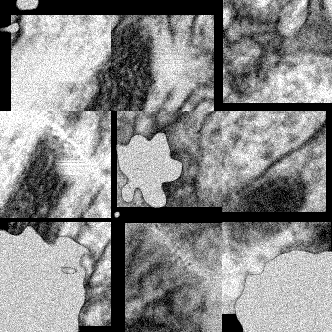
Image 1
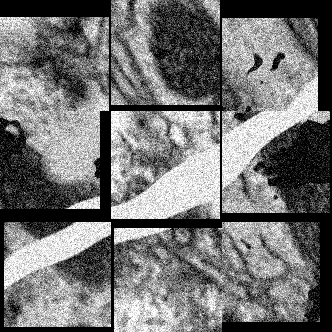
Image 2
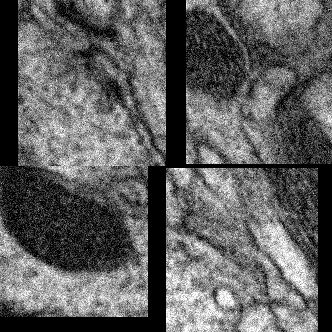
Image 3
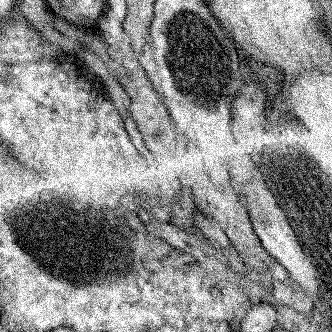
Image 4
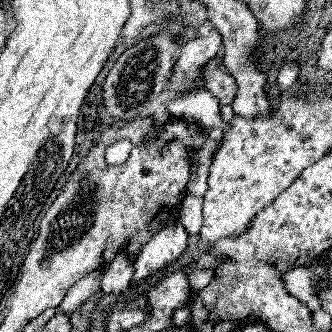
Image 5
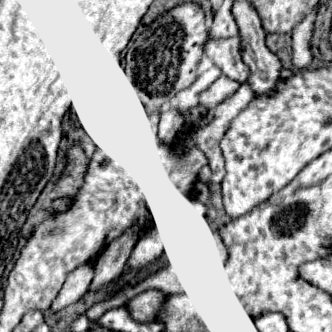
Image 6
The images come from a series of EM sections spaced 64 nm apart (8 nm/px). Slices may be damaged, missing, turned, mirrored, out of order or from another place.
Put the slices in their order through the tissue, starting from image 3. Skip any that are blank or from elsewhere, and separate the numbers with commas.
3, 4, 2, 1, 6, 5

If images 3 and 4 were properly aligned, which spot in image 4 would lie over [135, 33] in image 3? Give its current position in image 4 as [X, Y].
[124, 32]

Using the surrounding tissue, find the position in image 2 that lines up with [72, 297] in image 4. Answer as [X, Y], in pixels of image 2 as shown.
[89, 301]

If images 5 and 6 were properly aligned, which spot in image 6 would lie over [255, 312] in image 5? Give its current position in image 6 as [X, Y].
[271, 301]

